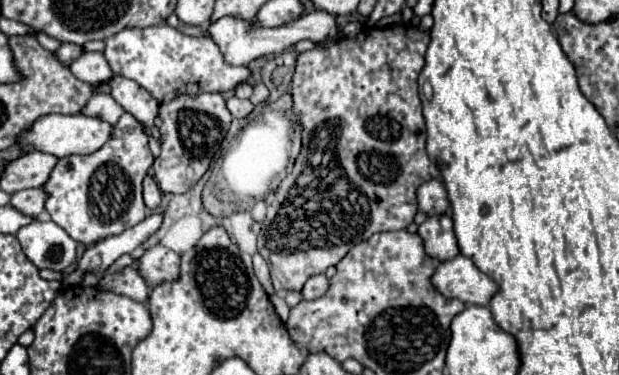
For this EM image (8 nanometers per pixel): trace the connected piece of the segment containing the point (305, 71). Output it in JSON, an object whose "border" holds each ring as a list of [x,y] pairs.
{"border":[[[397,25],[393,29],[391,27],[385,27],[385,29],[371,27],[367,33],[361,33],[357,37],[339,39],[329,49],[311,49],[311,51],[299,53],[297,71],[295,71],[293,83],[291,83],[291,95],[295,101],[295,113],[301,115],[303,147],[301,147],[301,153],[295,161],[293,171],[281,181],[279,189],[267,197],[267,201],[265,201],[267,203],[267,217],[265,217],[261,233],[259,233],[259,253],[269,251],[271,271],[281,277],[285,291],[287,289],[301,291],[309,277],[325,273],[327,267],[337,265],[357,243],[367,241],[371,235],[381,233],[381,231],[405,229],[409,223],[413,223],[413,217],[417,213],[417,189],[419,189],[419,185],[441,175],[439,167],[427,157],[427,151],[425,151],[427,129],[425,129],[425,121],[423,121],[423,113],[421,113],[421,99],[419,99],[419,91],[417,91],[417,75],[421,73],[421,69],[425,65],[427,45],[429,45],[429,33],[427,31],[423,31],[423,35],[421,35],[417,29]]]}

